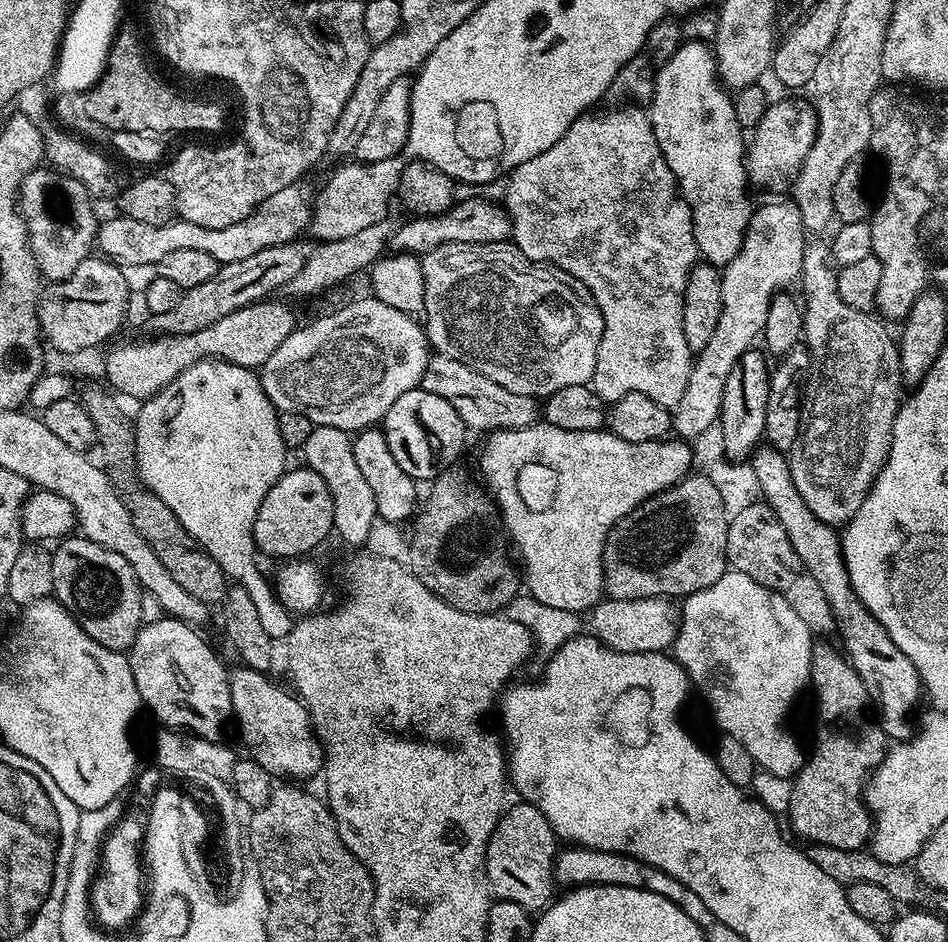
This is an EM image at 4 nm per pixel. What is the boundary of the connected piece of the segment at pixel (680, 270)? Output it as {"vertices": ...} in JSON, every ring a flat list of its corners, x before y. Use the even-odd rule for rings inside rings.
{"vertices":[[624,106,632,108,624,108,621,112,604,112,601,116,592,116,593,114,585,114,579,116,576,121,570,126,570,130,566,130,566,134,562,134,562,138,558,138,558,142,554,142,554,146,550,146,550,150,542,150,542,154,538,154,538,158,530,158,530,162,522,162,522,166,513,168,510,175,507,177,508,189,504,192,502,203,508,212,508,217,512,223,512,235,510,237,511,243,515,244,516,249,521,252,526,258,537,262,543,262,553,268,560,268,573,281,579,282,583,287,588,289,592,300,598,306,598,310,604,319,604,329,602,330,602,338,598,346,598,358,594,366,594,374,590,381,590,387,604,399,605,402,611,402,622,398,622,394,630,394,637,392,638,394,646,394,646,398,654,398,654,402,658,402,664,408,669,410,675,409,677,404,682,402,682,394,686,394,686,382,690,378,690,370,692,369,692,362,694,354,690,350,690,346,686,342,686,334,682,330,682,306,684,305,684,291,686,290,686,282,688,281,688,271,698,263,698,253,696,251,696,239,694,238,694,226,692,225,692,211,688,209,688,204,685,202,683,196,680,195,680,189,676,187,676,179,670,170,670,166,666,166,666,158,662,154,662,150,658,146,658,138,654,138,654,130,652,129,652,122,647,111,644,112,643,107,640,106]]}

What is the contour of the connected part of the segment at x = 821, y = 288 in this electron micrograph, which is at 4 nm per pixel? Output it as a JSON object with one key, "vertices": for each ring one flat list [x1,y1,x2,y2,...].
{"vertices":[[809,243,805,247,798,280,799,283,804,283,803,343,808,349,811,364,810,375,806,380,807,399,802,404,802,427,787,458,790,478,794,478,798,494,802,494,802,502,806,502,810,510,814,510,823,524,843,526,850,518,854,518,854,514,858,514,858,506,862,506,866,494,872,489,872,483,888,460,894,418,902,403,902,381,900,350,893,333,891,336,884,329,885,321,879,315,854,310,854,306,846,306,846,302,842,302,838,294,836,273,837,269,830,263,830,248,827,243]]}

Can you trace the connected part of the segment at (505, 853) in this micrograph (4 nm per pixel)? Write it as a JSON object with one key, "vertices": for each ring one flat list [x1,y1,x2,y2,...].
{"vertices":[[509,803,494,826,494,834,486,850,488,887,492,889,495,899,518,902,518,906,529,910,543,910,554,896,552,888,558,837,542,810,538,810,535,804,519,803]]}

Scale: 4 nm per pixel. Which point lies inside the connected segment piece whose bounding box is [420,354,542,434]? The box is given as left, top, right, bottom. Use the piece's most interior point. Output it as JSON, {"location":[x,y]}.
{"location":[484,406]}

